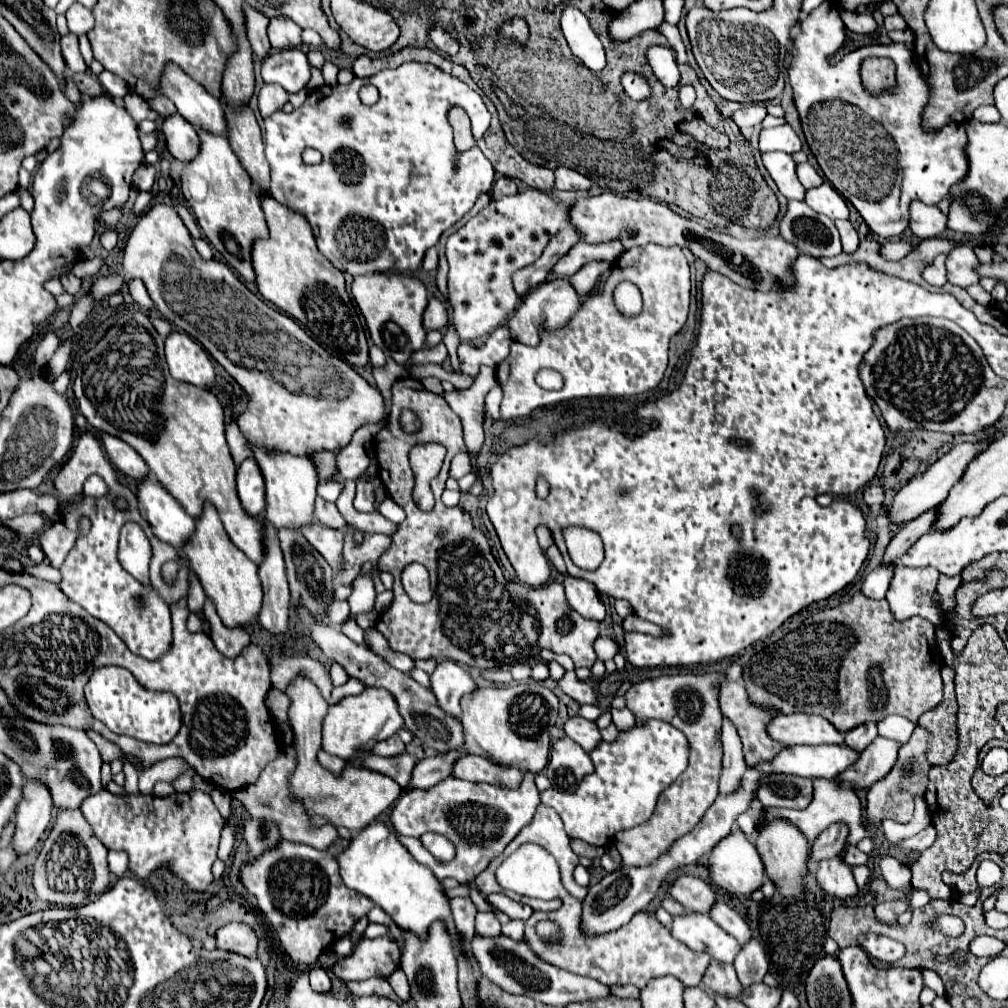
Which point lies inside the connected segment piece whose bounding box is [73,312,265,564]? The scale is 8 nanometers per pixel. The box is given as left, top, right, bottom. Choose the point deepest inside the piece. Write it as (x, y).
(123, 387)

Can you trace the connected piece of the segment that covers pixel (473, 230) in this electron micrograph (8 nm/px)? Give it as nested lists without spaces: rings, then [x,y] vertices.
[[[525,190],[515,196],[491,200],[475,218],[449,236],[445,254],[449,260],[449,304],[461,342],[471,342],[503,326],[517,308],[511,284],[515,270],[535,262],[551,236],[567,224],[567,206],[553,202],[545,192]]]

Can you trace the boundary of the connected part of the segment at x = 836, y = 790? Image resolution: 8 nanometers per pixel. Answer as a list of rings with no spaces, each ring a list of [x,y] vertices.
[[[815,778],[813,780],[815,784],[815,792],[813,792],[813,800],[811,804],[805,808],[805,810],[783,810],[783,808],[769,808],[765,812],[765,822],[771,822],[775,818],[783,818],[787,820],[789,824],[797,826],[807,840],[815,840],[825,828],[829,828],[829,824],[833,822],[845,822],[849,824],[849,838],[847,838],[847,844],[857,844],[859,840],[863,838],[873,838],[869,826],[865,824],[863,820],[863,810],[861,810],[861,802],[857,798],[857,794],[853,794],[853,790],[841,782],[835,782],[835,780],[825,780],[825,778]]]

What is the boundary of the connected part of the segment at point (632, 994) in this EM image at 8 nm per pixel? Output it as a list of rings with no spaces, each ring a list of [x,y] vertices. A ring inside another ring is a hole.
[[[628,984],[625,986],[613,985],[610,986],[610,991],[612,995],[620,998],[638,999],[640,996],[640,990],[632,984]]]

